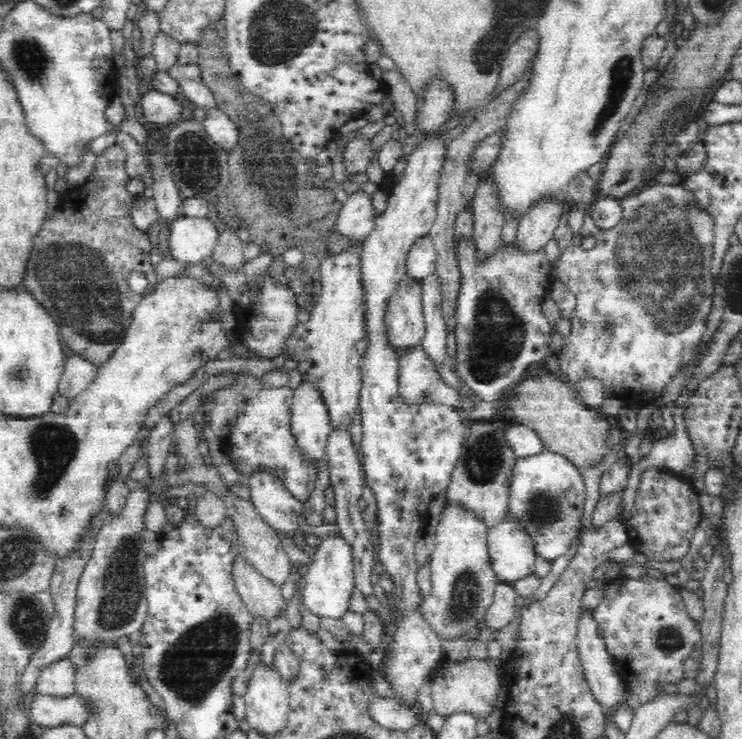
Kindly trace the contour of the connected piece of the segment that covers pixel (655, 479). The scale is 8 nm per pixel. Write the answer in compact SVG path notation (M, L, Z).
M658 467L647 468L640 478L631 517L626 524L627 540L636 553L645 553L652 561L680 562L690 552L687 543L702 517L698 496L690 481L670 476Z

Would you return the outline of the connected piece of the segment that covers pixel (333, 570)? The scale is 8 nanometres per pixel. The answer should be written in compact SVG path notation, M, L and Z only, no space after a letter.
M330 536L314 542L310 551L312 562L306 572L301 590L301 603L310 614L314 614L318 619L343 620L349 612L349 598L351 588L354 586L350 547L341 536Z

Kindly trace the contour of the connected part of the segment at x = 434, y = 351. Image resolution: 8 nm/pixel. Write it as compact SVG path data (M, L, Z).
M434 274L423 281L422 303L423 325L420 343L426 351L427 357L432 361L434 368L440 372L448 368L448 344L447 326L441 311L441 298L439 295L438 277Z

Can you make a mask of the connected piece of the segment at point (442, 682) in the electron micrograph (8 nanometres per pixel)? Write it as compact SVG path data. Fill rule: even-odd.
M444 657L433 670L433 678L429 684L430 698L440 715L448 716L460 711L472 711L479 721L484 720L496 707L496 694L500 682L494 662L490 662L490 659L450 660Z

